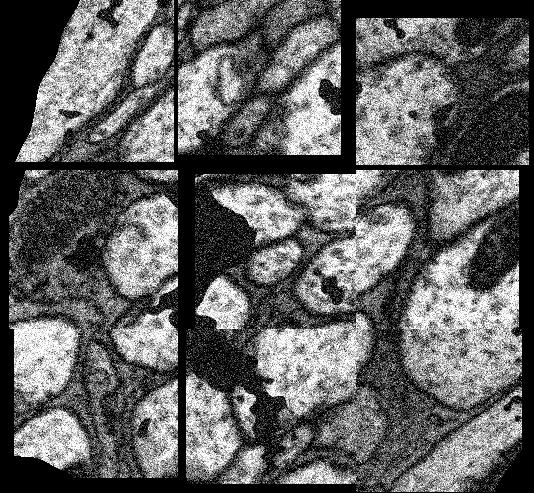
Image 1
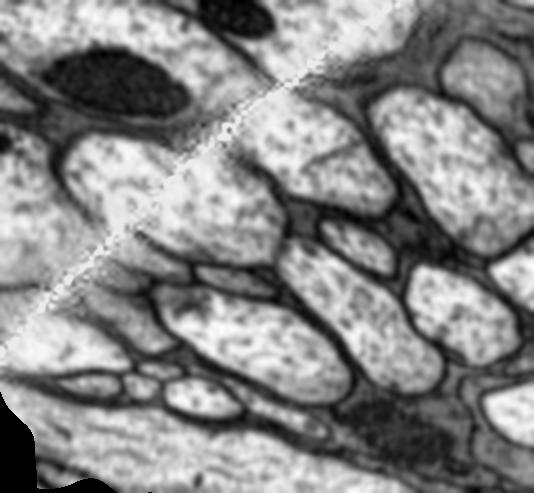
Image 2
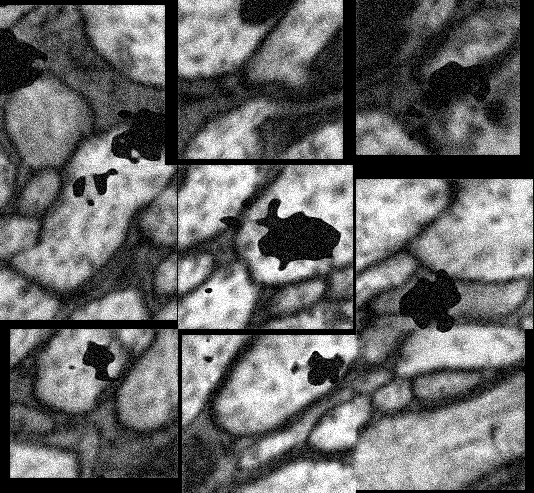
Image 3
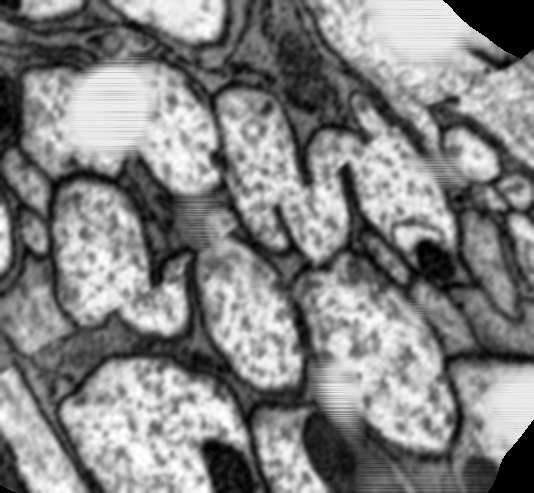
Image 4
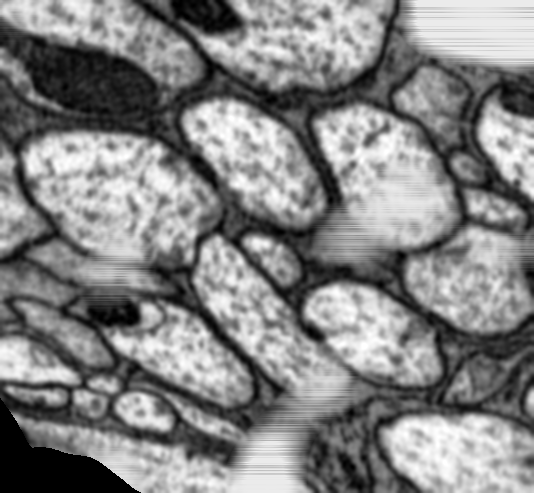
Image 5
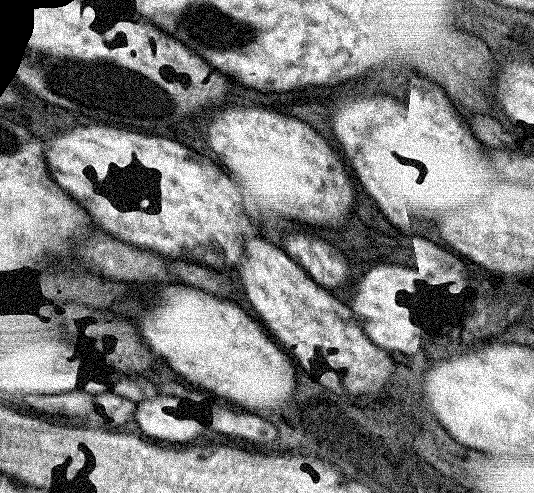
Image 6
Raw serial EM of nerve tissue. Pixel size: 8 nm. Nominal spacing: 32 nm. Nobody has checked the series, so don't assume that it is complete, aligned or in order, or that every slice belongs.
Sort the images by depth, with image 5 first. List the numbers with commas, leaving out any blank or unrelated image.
5, 4, 6, 1, 2, 3

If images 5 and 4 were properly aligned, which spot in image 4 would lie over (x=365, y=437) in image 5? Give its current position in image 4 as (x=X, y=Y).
(x=241, y=46)

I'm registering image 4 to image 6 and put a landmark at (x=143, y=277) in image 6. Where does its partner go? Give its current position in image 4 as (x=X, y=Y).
(x=428, y=284)

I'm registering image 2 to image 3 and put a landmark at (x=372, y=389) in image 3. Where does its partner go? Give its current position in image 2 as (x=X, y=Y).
(x=161, y=379)

